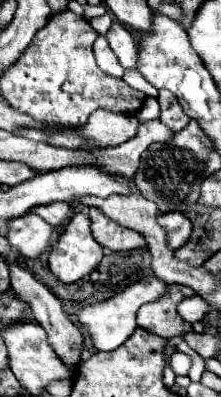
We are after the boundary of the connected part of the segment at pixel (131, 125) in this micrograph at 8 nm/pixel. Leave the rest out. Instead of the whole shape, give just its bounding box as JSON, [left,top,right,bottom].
[17,110,139,150]

